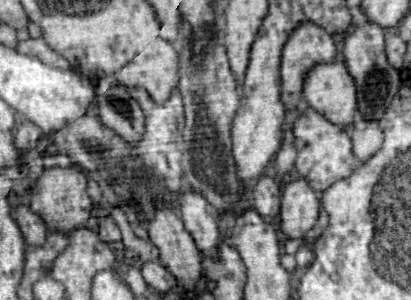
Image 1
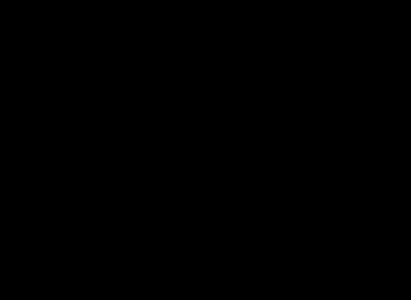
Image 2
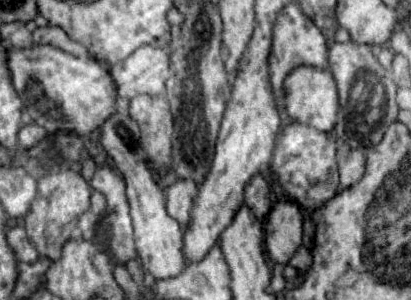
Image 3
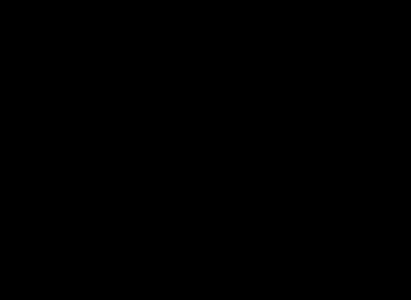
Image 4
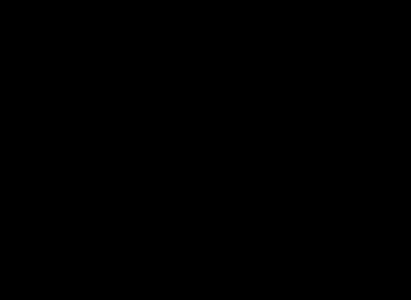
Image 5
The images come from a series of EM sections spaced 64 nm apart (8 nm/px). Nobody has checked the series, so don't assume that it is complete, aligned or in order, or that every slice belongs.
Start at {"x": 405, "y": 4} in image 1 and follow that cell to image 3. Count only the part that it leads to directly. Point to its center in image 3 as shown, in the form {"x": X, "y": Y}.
{"x": 360, "y": 11}

